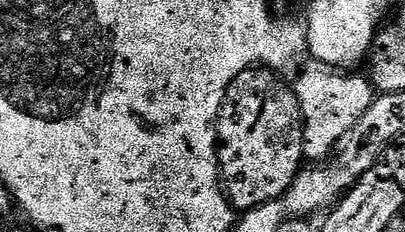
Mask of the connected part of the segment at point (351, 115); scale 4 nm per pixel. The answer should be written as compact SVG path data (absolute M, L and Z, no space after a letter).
M301 70L295 76L296 83L294 82L296 100L300 103L300 113L304 117L304 157L308 161L327 160L335 152L337 141L354 129L355 123L370 109L378 95L376 88L365 76L363 79L356 75L360 73L316 70L320 71Z

